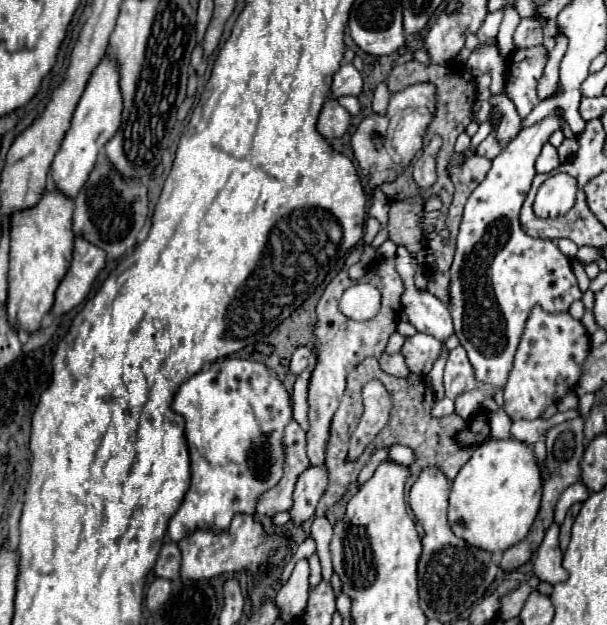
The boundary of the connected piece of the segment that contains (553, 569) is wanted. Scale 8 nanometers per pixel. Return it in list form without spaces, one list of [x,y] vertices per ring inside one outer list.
[[[554,523],[548,529],[548,533],[546,533],[538,553],[536,553],[534,573],[536,573],[536,577],[540,581],[560,583],[560,581],[568,579],[568,575],[566,575],[566,571],[562,567],[562,551],[558,547],[558,531],[560,531],[560,527]]]

